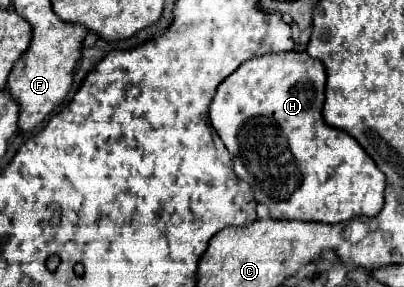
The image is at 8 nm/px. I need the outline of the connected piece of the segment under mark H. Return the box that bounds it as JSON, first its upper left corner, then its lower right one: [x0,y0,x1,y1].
[210,51,386,223]

